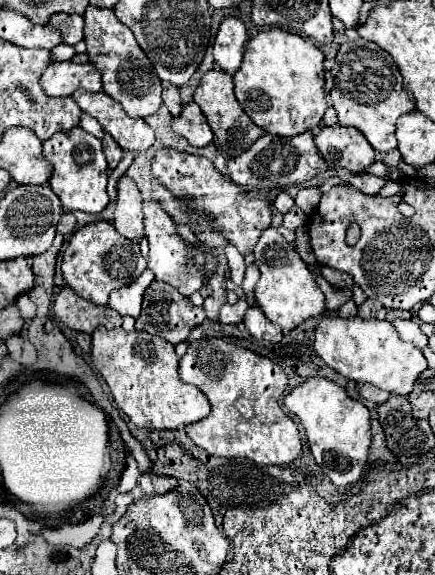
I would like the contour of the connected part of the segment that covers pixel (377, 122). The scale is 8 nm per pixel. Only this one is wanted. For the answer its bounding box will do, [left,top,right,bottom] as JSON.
[330,40,416,152]

